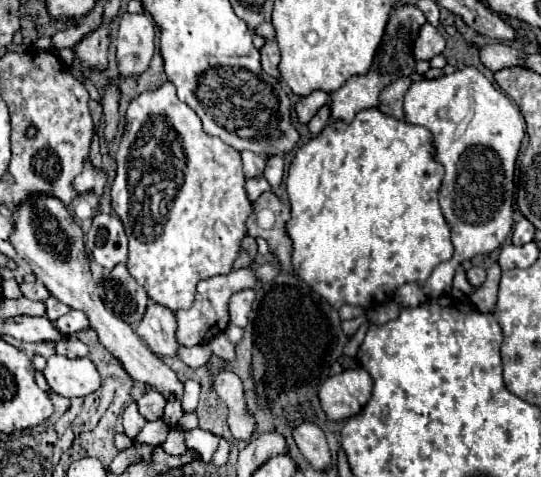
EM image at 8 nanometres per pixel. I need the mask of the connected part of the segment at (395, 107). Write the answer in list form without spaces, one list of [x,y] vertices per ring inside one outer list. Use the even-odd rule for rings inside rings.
[[[401,77],[397,81],[393,81],[391,85],[387,85],[381,95],[379,95],[379,105],[377,109],[381,109],[383,113],[395,117],[395,119],[403,119],[403,95],[407,93],[411,85],[409,77]]]

